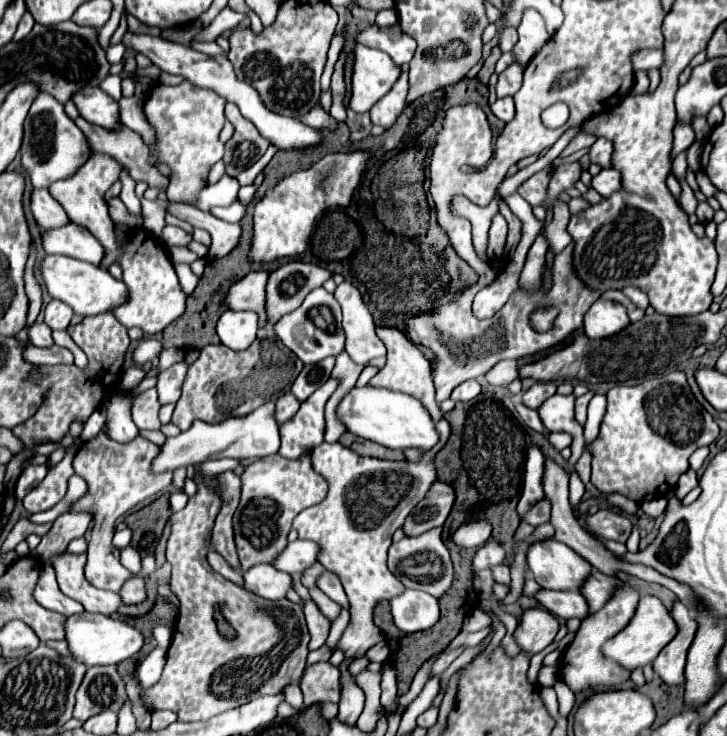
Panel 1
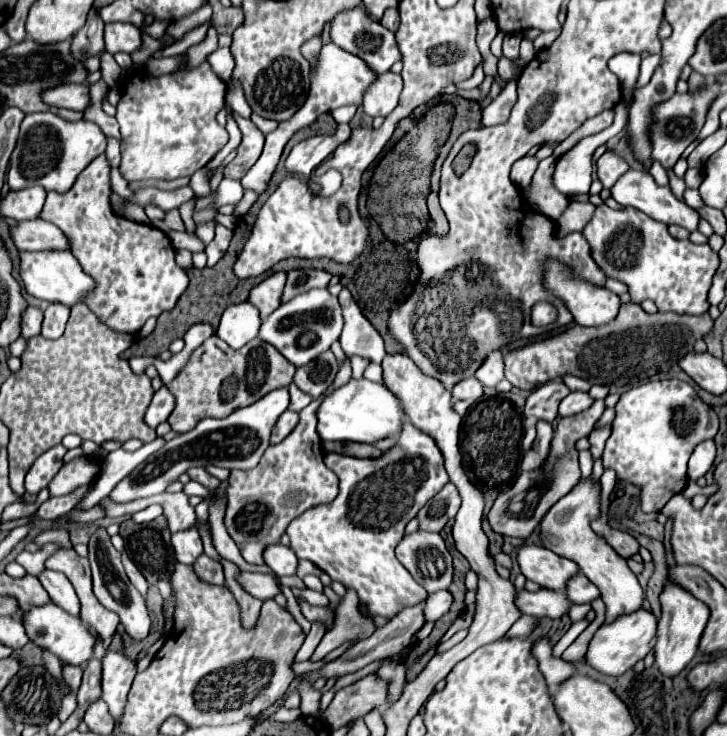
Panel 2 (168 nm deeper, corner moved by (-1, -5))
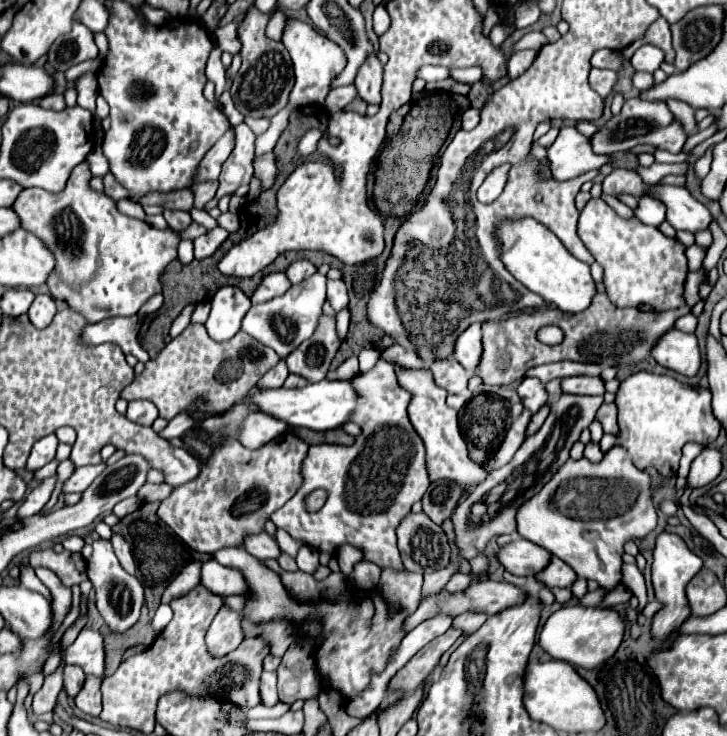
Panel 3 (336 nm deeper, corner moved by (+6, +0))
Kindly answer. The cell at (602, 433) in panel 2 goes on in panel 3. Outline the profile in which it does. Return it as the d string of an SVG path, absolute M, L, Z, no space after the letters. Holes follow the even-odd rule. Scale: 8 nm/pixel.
M615 402L613 404L603 404L597 412L597 418L603 426L603 432L609 432L609 434L619 434L619 426L617 426L617 406Z

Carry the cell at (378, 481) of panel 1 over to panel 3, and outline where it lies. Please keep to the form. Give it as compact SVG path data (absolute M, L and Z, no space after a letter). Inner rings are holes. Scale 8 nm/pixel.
M379 360L369 372L355 374L351 380L351 386L355 386L361 402L355 406L355 424L363 428L363 432L357 436L357 442L351 446L339 446L339 444L317 444L309 448L307 458L303 460L303 484L301 492L297 492L287 504L283 504L271 520L277 528L287 530L293 538L305 540L315 550L335 552L341 544L353 544L359 550L363 550L365 560L375 562L377 566L385 568L399 568L403 570L399 550L397 550L397 538L395 530L403 516L411 512L411 506L423 498L425 490L429 488L429 478L425 470L425 446L415 434L415 428L411 426L407 418L407 406L413 398L411 392L399 386L395 368L389 362ZM317 488L325 488L329 492L329 498L325 506L319 512L307 512L303 506L303 498Z

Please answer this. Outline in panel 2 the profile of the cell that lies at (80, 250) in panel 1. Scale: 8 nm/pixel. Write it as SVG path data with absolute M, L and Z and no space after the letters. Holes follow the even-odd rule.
M36 219L12 227L12 239L20 251L70 251L70 241L54 223Z

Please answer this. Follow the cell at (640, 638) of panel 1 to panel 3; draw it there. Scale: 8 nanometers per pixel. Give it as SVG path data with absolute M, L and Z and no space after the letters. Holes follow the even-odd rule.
M563 606L549 616L545 622L537 644L555 660L569 662L579 668L595 668L615 654L623 640L625 624L623 616L607 608L587 608L587 606Z

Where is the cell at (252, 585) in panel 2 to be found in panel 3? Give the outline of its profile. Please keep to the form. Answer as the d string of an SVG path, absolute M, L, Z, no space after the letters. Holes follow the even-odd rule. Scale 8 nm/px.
M215 560L203 562L201 566L201 584L219 594L219 596L231 596L231 594L243 594L247 584L245 578L239 570L235 568L225 568Z

